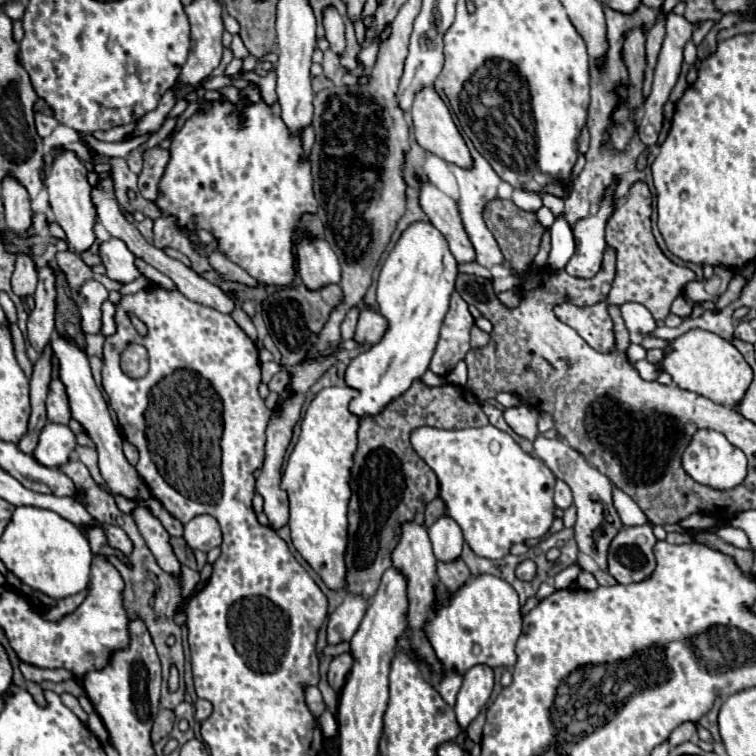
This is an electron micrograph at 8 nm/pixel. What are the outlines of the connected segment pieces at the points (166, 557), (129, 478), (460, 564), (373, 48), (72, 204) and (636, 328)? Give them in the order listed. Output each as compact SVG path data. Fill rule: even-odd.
M137 506L133 512L131 512L141 536L145 538L149 550L153 552L157 564L161 570L173 574L173 576L179 576L181 572L181 562L177 560L177 556L173 554L173 548L169 544L169 534L167 530L163 528L163 524L159 522L159 518L155 518L151 514L151 510L147 506Z
M55 336L51 340L51 346L53 346L53 352L55 356L59 358L59 376L61 376L61 382L67 386L67 394L69 394L69 404L71 404L71 414L73 418L87 430L89 438L95 440L97 444L97 452L99 452L99 470L101 470L101 476L105 478L109 490L113 494L121 494L125 496L127 500L133 500L133 502L139 502L139 486L143 484L139 472L135 470L135 466L131 466L123 454L123 438L121 434L117 432L111 416L109 416L109 410L107 410L107 402L103 400L101 396L101 390L97 388L93 376L91 376L91 370L89 370L89 360L87 360L87 354L71 340L67 338L61 338L61 336Z
M461 558L455 562L449 562L449 564L439 562L437 576L439 576L439 582L443 584L443 588L447 588L447 592L455 592L455 588L461 588L467 580L471 580L471 572Z
M375 40L375 44L369 44L369 46L359 54L359 60L361 60L363 64L367 64L367 68L371 68L371 66L375 66L377 52L379 52L379 40Z
M59 150L59 152L55 152L55 156L51 160L49 174L45 176L45 186L49 192L49 206L55 214L55 222L65 230L69 248L75 250L77 254L83 254L95 242L95 230L93 228L97 224L95 204L91 200L93 188L87 182L87 168L83 166L83 162L73 152Z
M627 302L627 304L621 306L621 312L623 312L623 320L625 320L625 326L627 326L629 332L647 336L657 326L655 320L653 320L653 316L651 316L651 312L643 304Z

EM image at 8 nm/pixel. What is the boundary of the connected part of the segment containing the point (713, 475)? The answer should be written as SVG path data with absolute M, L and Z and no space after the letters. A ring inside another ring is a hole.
M697 430L691 444L687 446L687 450L683 454L683 468L699 484L705 484L705 486L711 486L717 490L729 490L729 488L739 486L745 480L747 458L723 434L719 434L715 430Z

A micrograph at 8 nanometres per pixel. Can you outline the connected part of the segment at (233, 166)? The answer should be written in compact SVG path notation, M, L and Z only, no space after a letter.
M247 96L235 104L229 100L213 100L209 110L197 110L173 134L169 154L169 164L159 180L159 196L155 198L155 206L161 214L175 216L175 224L181 230L209 230L217 240L217 250L247 270L259 284L291 286L295 280L295 228L305 212L317 212L317 200L313 196L311 162L303 158L301 132L299 136L291 136L291 130L281 120L279 104L269 106L263 98L251 102Z

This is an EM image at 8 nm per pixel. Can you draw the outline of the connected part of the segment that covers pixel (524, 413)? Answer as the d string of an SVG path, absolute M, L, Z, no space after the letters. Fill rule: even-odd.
M519 406L519 408L507 408L505 410L505 422L509 424L509 428L517 436L527 438L531 442L535 440L535 436L539 436L537 418L539 418L539 412L529 408L529 406Z

